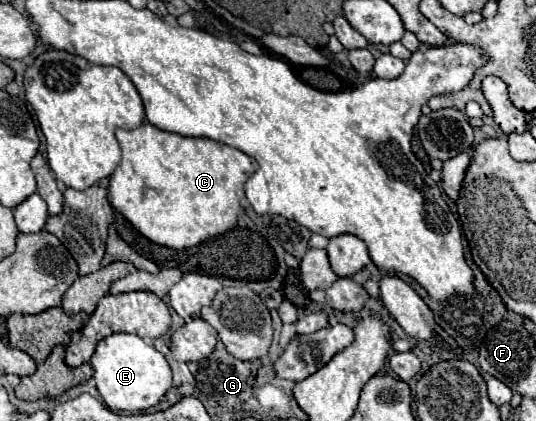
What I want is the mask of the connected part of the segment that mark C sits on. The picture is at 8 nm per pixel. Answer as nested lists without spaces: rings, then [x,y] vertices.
[[[146,121],[130,131],[118,129],[116,139],[122,149],[122,161],[110,175],[108,201],[144,237],[170,249],[186,249],[237,226],[238,211],[244,203],[244,183],[258,169],[252,157],[212,139],[194,139],[162,131]]]

